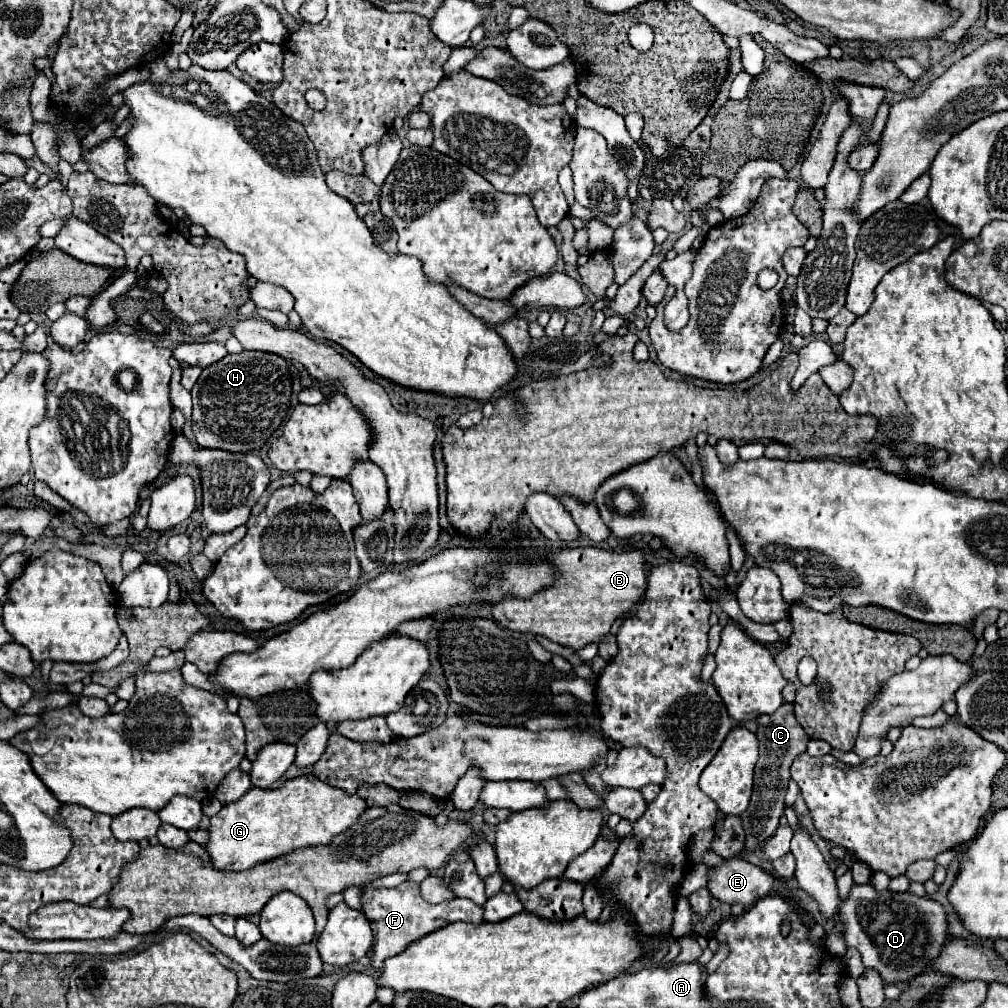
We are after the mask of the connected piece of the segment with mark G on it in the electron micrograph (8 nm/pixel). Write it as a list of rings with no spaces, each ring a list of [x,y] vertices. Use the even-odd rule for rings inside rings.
[[[300,775],[300,777],[284,781],[280,787],[270,789],[270,791],[252,787],[238,801],[226,803],[220,809],[220,813],[210,817],[208,843],[204,847],[214,863],[214,869],[244,871],[244,869],[254,867],[256,863],[274,859],[278,855],[284,855],[284,853],[290,853],[290,851],[296,851],[302,847],[330,843],[330,839],[334,835],[338,835],[338,833],[346,831],[350,825],[354,825],[358,821],[360,813],[364,813],[364,809],[366,809],[366,803],[358,795],[348,795],[342,789],[330,787],[330,785],[322,783],[320,779],[314,779],[312,775]]]

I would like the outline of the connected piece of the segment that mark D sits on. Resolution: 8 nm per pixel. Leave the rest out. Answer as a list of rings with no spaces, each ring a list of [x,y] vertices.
[[[854,885],[850,891],[850,897],[842,901],[842,909],[838,917],[846,921],[844,939],[848,947],[856,947],[862,955],[864,967],[876,969],[886,985],[908,983],[916,975],[924,973],[930,961],[934,961],[940,955],[942,945],[950,941],[946,909],[940,903],[932,901],[930,897],[916,897],[914,893],[892,893],[892,891],[876,893],[872,885]]]

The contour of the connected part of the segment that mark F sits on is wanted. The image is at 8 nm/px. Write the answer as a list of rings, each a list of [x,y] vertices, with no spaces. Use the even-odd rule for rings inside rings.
[[[406,881],[394,889],[364,885],[360,901],[362,901],[362,913],[370,921],[370,927],[374,933],[372,967],[378,971],[382,969],[382,963],[388,957],[402,953],[410,943],[426,937],[432,931],[438,931],[456,921],[468,921],[468,923],[484,921],[484,917],[482,917],[484,909],[476,903],[470,903],[470,899],[452,899],[452,901],[444,901],[438,905],[426,903],[420,895],[420,885],[412,883],[412,881]]]

